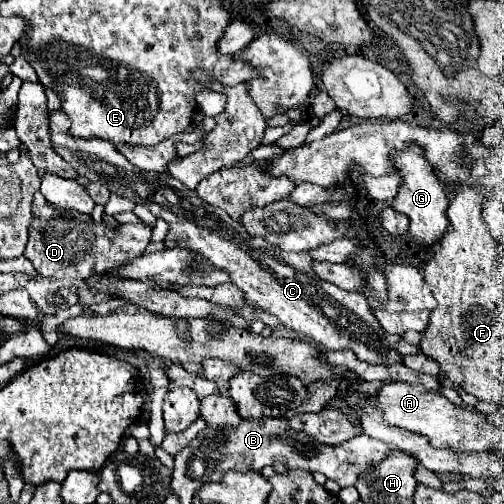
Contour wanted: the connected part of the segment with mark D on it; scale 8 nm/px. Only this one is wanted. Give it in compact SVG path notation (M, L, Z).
M41 193L33 197L33 221L29 225L29 241L25 247L25 257L33 263L35 271L45 277L73 277L89 279L105 273L133 257L145 253L151 241L151 227L147 225L119 225L115 229L107 227L103 221L93 221L91 215L77 217L69 211L59 211L51 207Z

